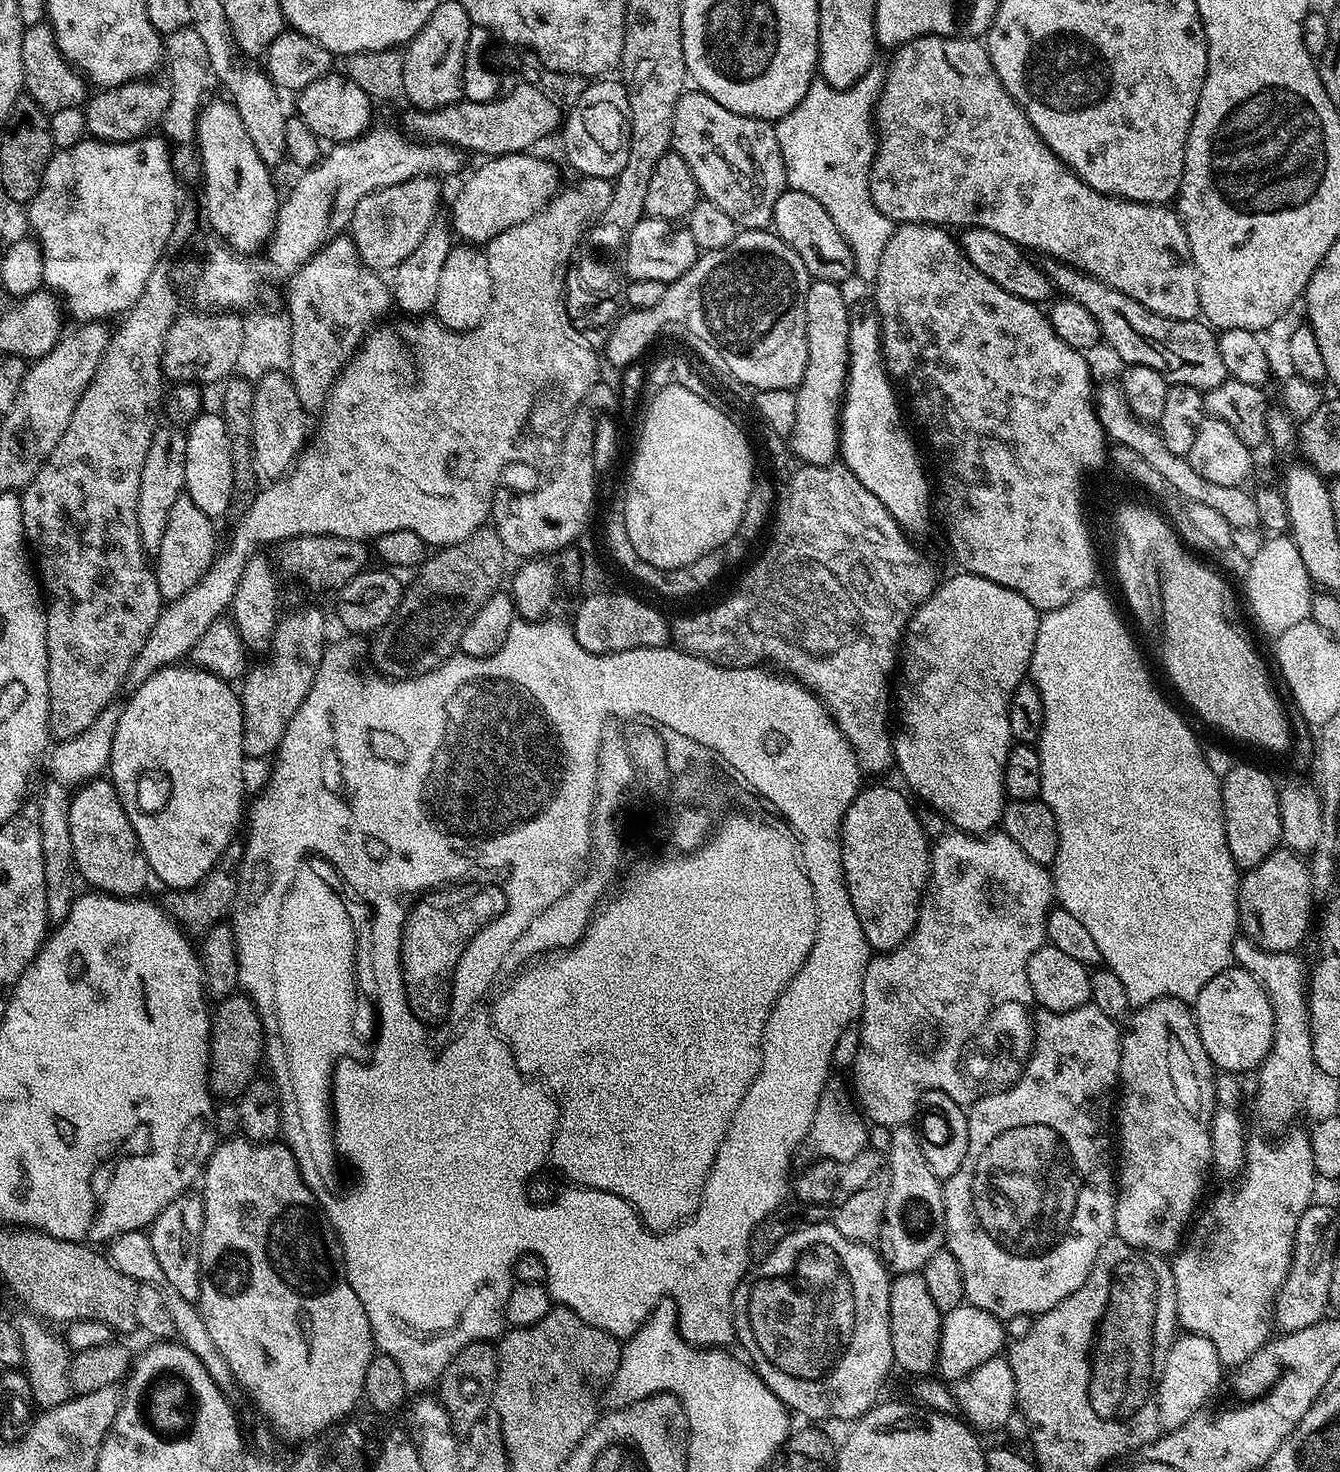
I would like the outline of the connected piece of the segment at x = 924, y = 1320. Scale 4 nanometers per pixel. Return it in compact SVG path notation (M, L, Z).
M899 1273L891 1279L890 1322L893 1363L909 1376L929 1375L935 1369L940 1348L941 1322L943 1315L934 1305L934 1298L927 1289L923 1273Z

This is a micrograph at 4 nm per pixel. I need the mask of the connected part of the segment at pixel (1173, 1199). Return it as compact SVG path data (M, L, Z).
M1169 996L1158 998L1135 1009L1127 1024L1120 1038L1115 1235L1135 1248L1172 1254L1179 1249L1185 1235L1184 1220L1191 1221L1197 1211L1204 1179L1212 1168L1210 1122L1218 1107L1213 1084L1214 1065L1202 1046L1193 1009L1183 1000Z

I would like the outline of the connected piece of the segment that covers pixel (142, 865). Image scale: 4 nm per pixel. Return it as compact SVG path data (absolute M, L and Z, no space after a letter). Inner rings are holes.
M97 778L79 785L71 793L68 813L76 871L86 878L89 889L108 896L139 897L150 881L148 863L111 779Z

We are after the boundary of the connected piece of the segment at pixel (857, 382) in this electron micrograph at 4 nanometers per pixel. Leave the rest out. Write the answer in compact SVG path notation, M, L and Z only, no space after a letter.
M853 303L848 310L848 381L844 384L844 399L840 406L840 447L838 456L844 467L852 471L854 478L858 478L858 482L862 482L862 486L866 486L866 490L870 490L870 494L874 494L874 498L878 498L878 502L882 502L882 506L886 506L886 510L890 510L890 514L900 523L901 528L909 533L920 532L928 524L928 484L930 488L930 476L928 480L927 474L924 473L924 464L920 461L920 452L916 449L911 434L900 425L900 404L896 401L895 391L897 392L894 381L884 368L884 352L880 349L880 318L876 315L875 307L871 303Z

